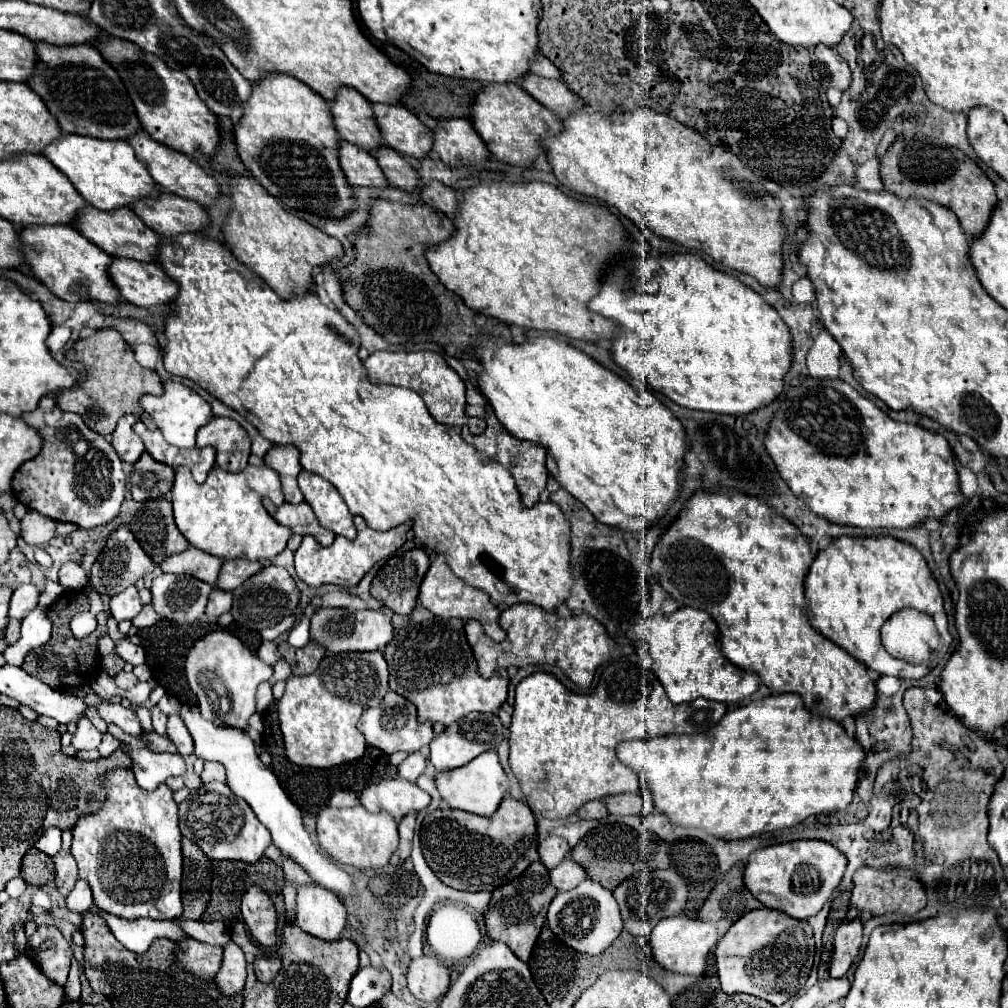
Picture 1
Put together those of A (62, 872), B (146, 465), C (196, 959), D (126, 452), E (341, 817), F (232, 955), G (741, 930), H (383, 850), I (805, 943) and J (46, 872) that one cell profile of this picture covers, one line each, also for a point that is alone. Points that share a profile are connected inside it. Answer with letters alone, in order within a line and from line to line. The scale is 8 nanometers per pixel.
A
B
C
D
E H
F
G I
J

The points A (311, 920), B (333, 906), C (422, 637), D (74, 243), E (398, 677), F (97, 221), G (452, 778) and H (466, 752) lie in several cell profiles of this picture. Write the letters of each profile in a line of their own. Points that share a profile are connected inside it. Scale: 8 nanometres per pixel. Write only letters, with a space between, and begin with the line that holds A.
A B
C E
D
F
G
H

